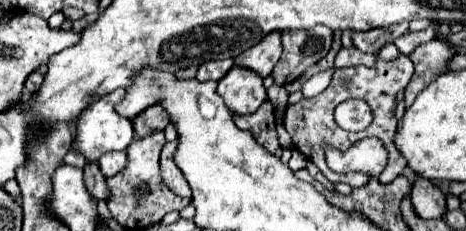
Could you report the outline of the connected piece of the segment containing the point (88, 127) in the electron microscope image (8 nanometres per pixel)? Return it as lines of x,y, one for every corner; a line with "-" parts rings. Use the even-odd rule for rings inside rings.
119,88
111,94
105,94
103,98
95,100
93,106
89,106
87,110
83,110
83,114
79,114
79,122
75,124
75,136
73,136
71,148
77,154
83,154
89,162
97,162
105,152
111,152
111,150
125,150
133,142
135,132
133,132
131,120
127,120
115,112
115,104
119,104
123,100
123,96
125,96
125,90

